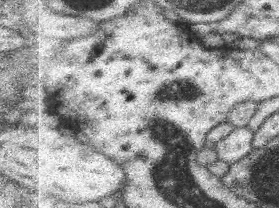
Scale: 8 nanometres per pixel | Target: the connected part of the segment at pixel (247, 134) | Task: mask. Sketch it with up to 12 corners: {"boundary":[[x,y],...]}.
{"boundary":[[237,128],[218,143],[221,160],[235,164],[256,149],[256,131]]}

